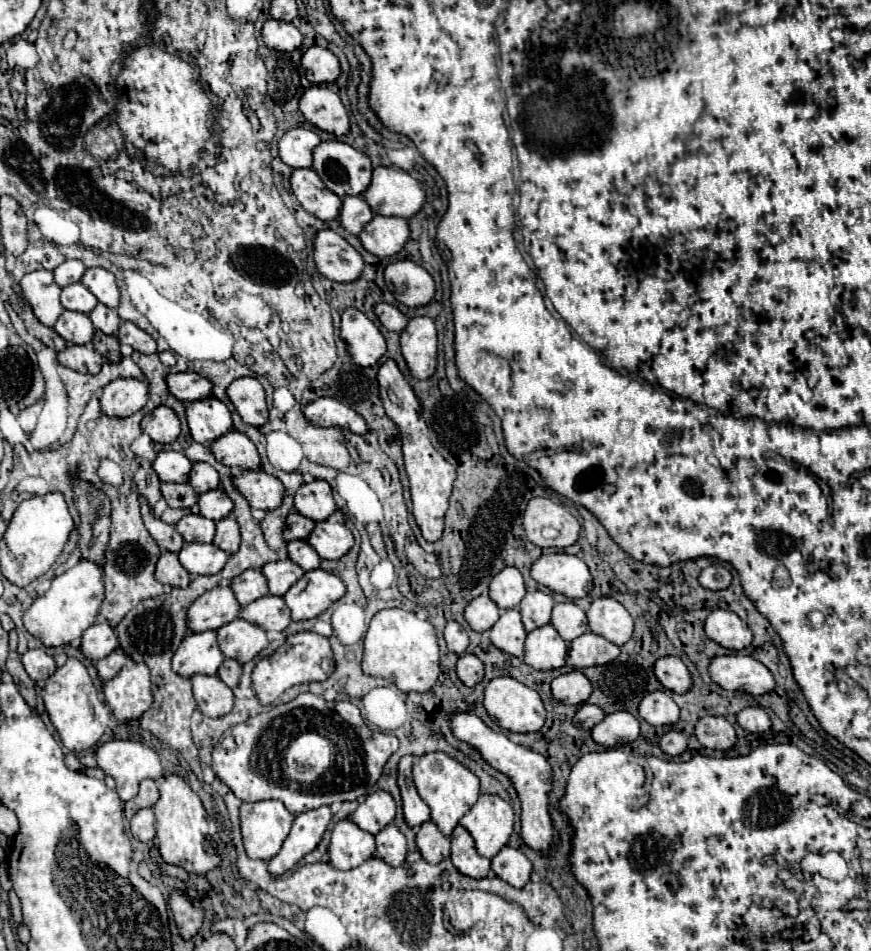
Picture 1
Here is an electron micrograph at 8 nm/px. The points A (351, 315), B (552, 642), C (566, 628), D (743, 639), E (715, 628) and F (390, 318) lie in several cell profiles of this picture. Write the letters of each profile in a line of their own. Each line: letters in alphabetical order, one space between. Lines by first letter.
A
B
C
D E
F

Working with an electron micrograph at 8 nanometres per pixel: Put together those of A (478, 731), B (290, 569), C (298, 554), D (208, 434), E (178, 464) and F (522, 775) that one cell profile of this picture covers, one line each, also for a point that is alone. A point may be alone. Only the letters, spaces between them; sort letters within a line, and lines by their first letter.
A F
B
C
D
E

